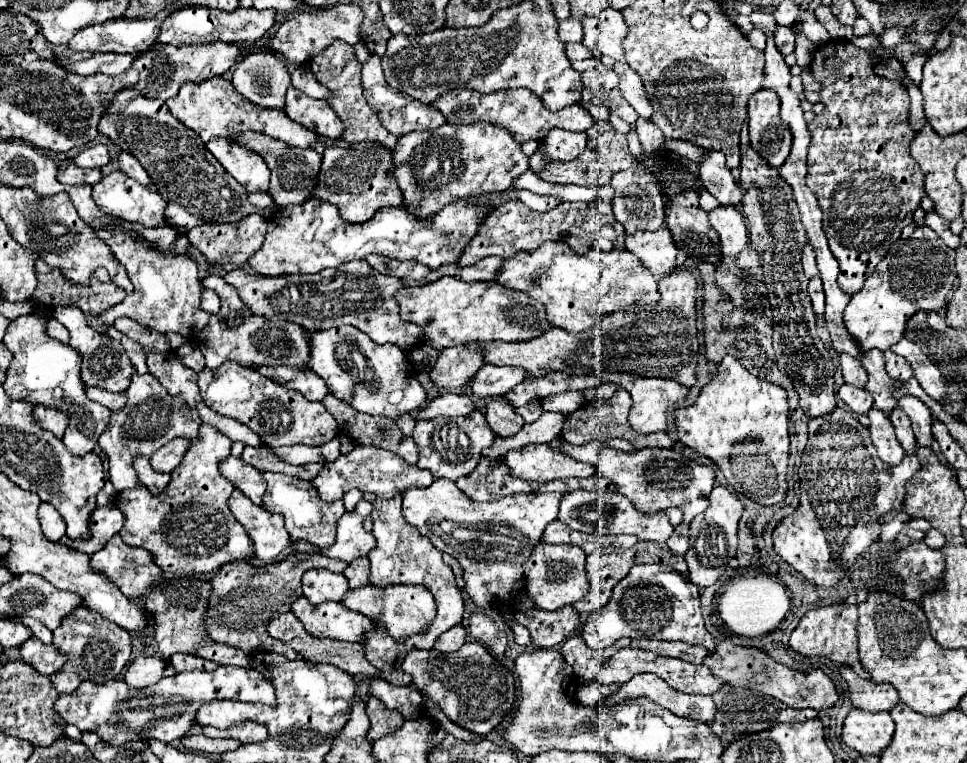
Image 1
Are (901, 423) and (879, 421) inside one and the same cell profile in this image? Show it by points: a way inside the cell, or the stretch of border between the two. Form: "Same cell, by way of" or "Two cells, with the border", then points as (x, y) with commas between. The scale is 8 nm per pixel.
Two cells, with the border (889, 415), (892, 424), (894, 424), (896, 438), (907, 453)

